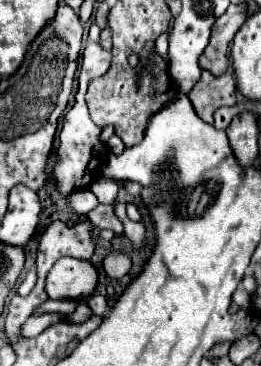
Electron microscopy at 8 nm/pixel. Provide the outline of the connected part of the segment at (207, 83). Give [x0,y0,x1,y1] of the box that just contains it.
[188,69,236,124]

